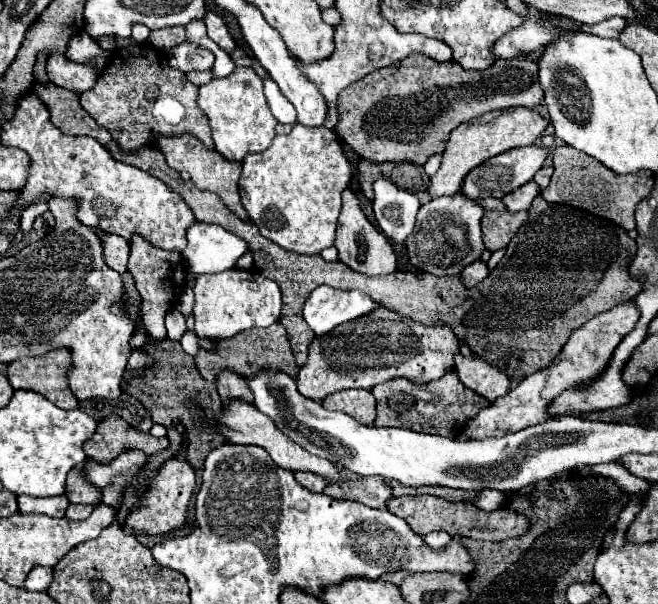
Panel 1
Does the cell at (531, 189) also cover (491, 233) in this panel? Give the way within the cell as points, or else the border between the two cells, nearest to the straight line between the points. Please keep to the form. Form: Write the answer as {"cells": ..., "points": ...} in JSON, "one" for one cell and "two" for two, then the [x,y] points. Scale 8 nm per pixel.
{"cells":"two","points":[[502,199],[502,202],[504,203],[506,210],[509,210],[511,213],[517,214],[521,211],[528,211]]}

